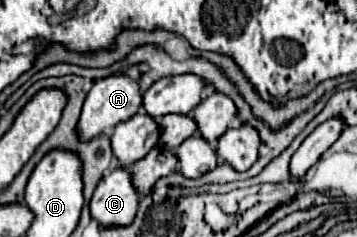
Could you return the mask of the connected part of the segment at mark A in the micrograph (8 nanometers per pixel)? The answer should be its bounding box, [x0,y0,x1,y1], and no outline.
[76,74,142,142]

